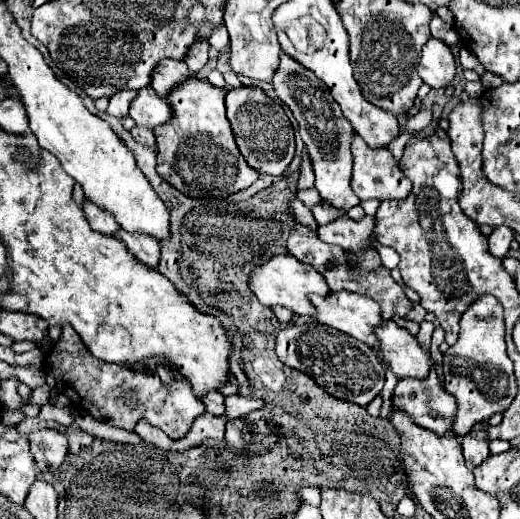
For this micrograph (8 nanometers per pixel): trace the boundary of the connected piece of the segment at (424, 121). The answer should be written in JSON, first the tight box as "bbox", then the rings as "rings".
{"bbox":[401,110,431,132],"rings":[[[419,110],[419,114],[411,116],[409,122],[405,124],[405,128],[401,128],[401,132],[413,132],[413,130],[423,130],[427,124],[431,122],[431,112],[429,110]]]}

